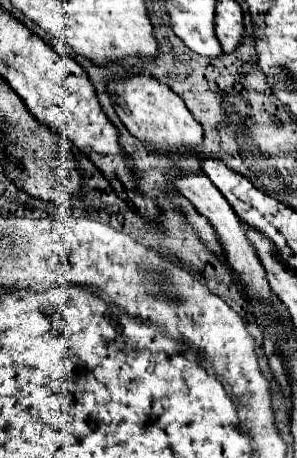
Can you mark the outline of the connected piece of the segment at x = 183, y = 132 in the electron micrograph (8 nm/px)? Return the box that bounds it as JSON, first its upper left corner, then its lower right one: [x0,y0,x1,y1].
[106,73,202,147]

